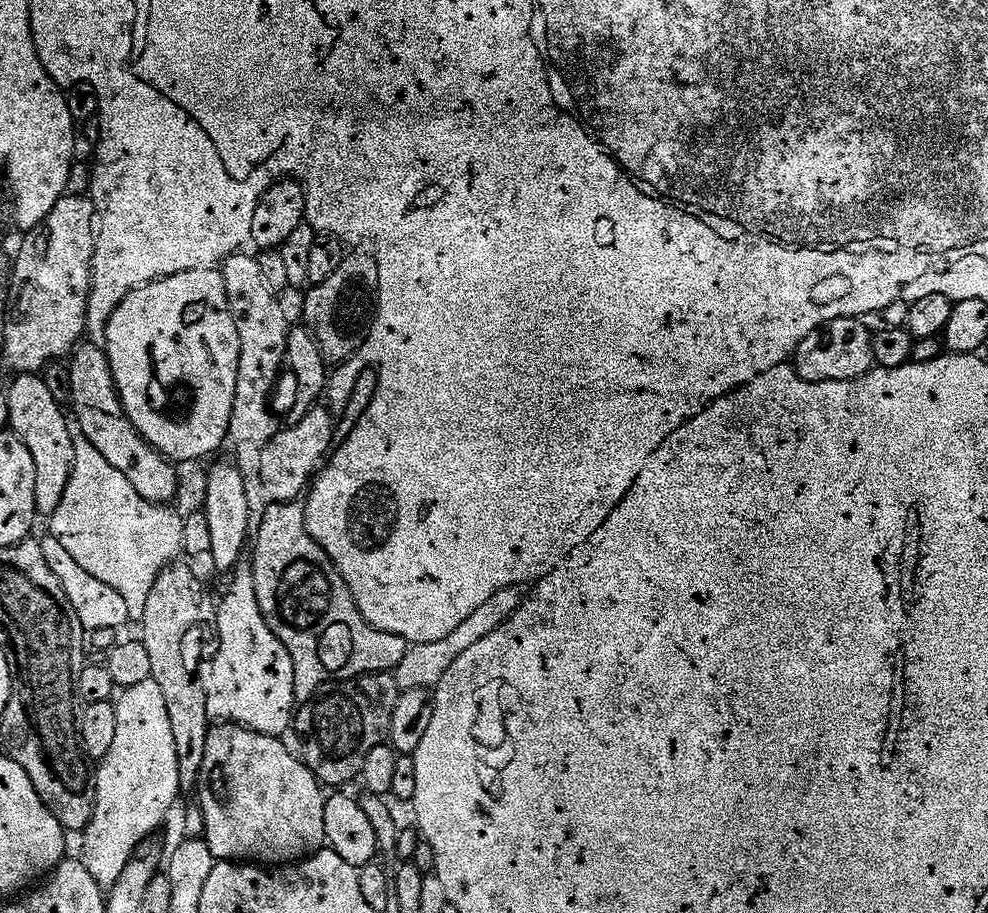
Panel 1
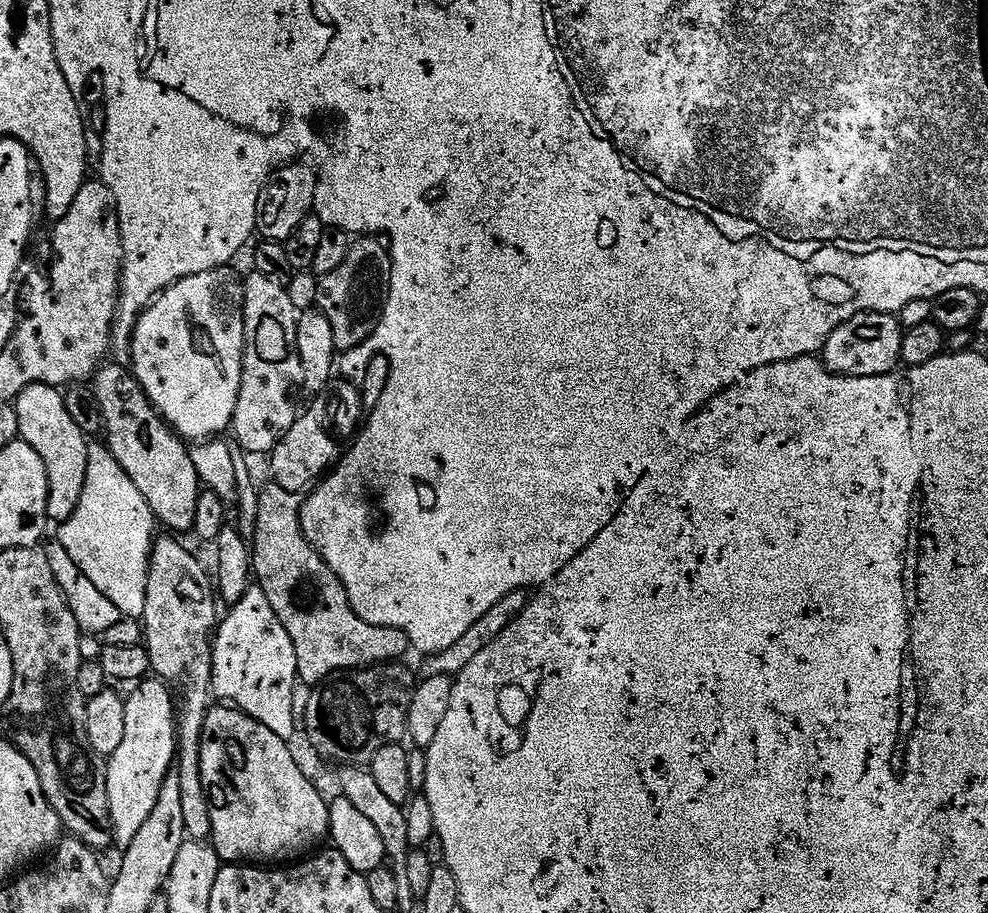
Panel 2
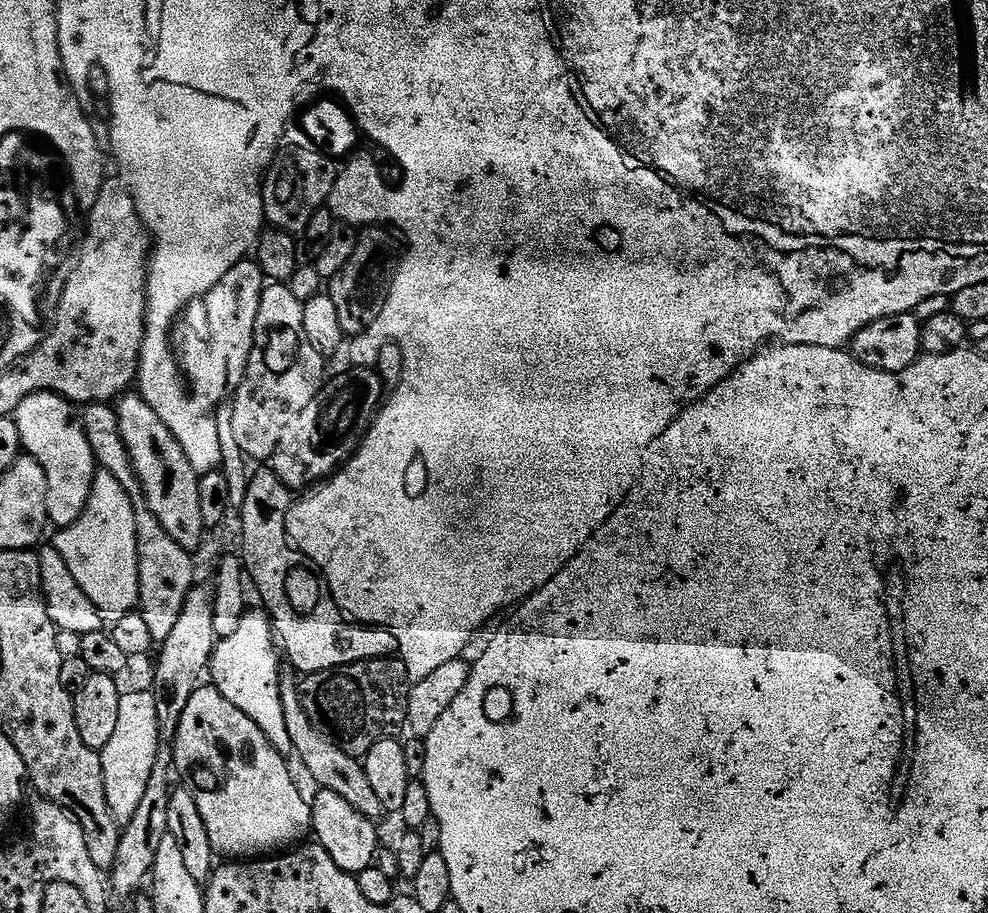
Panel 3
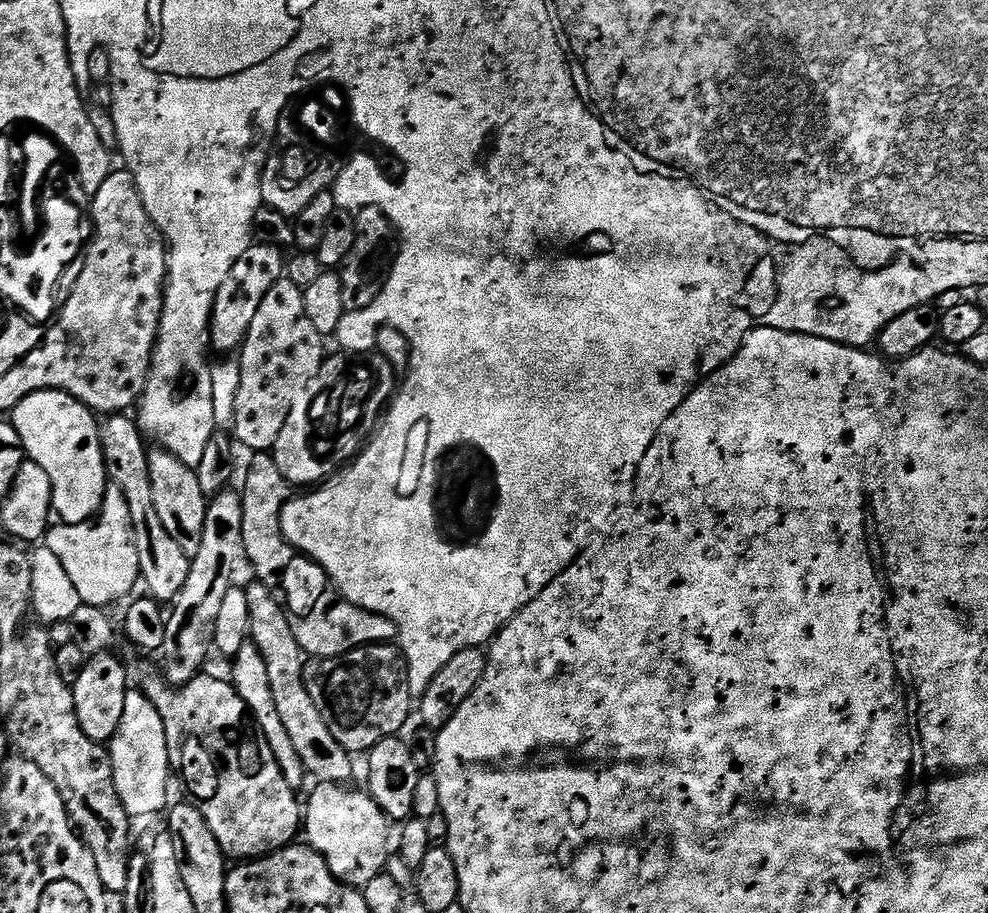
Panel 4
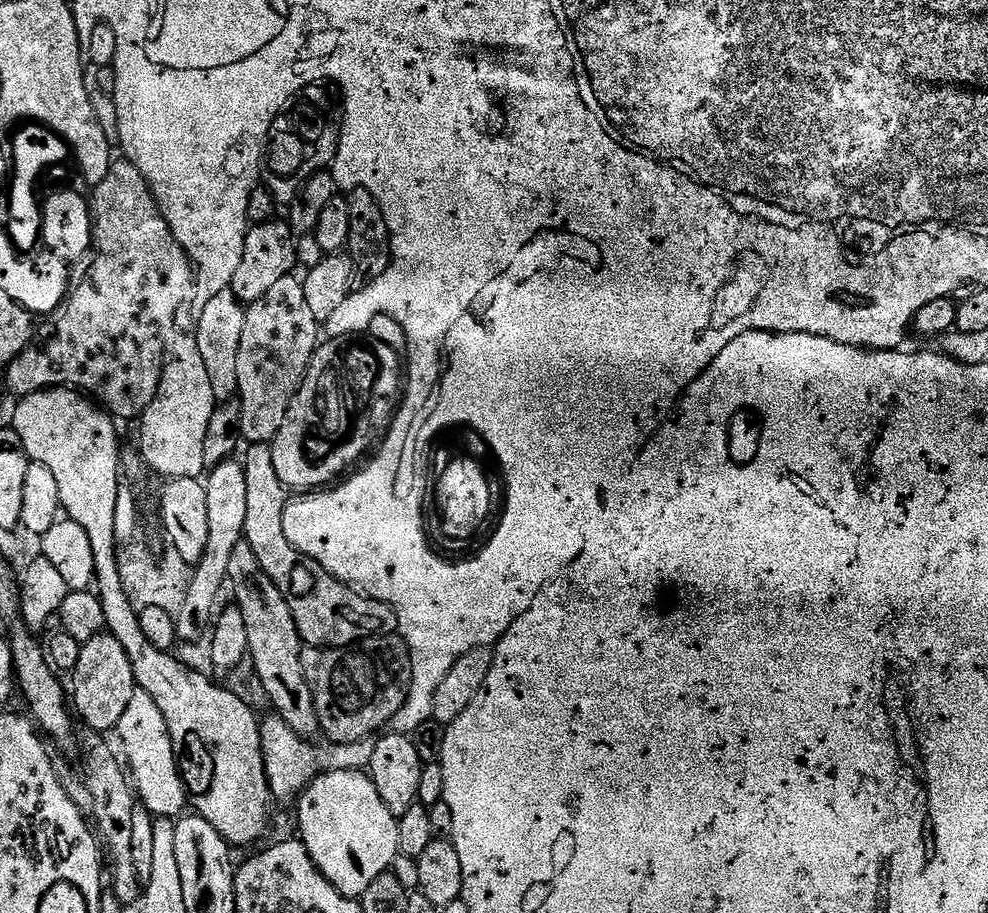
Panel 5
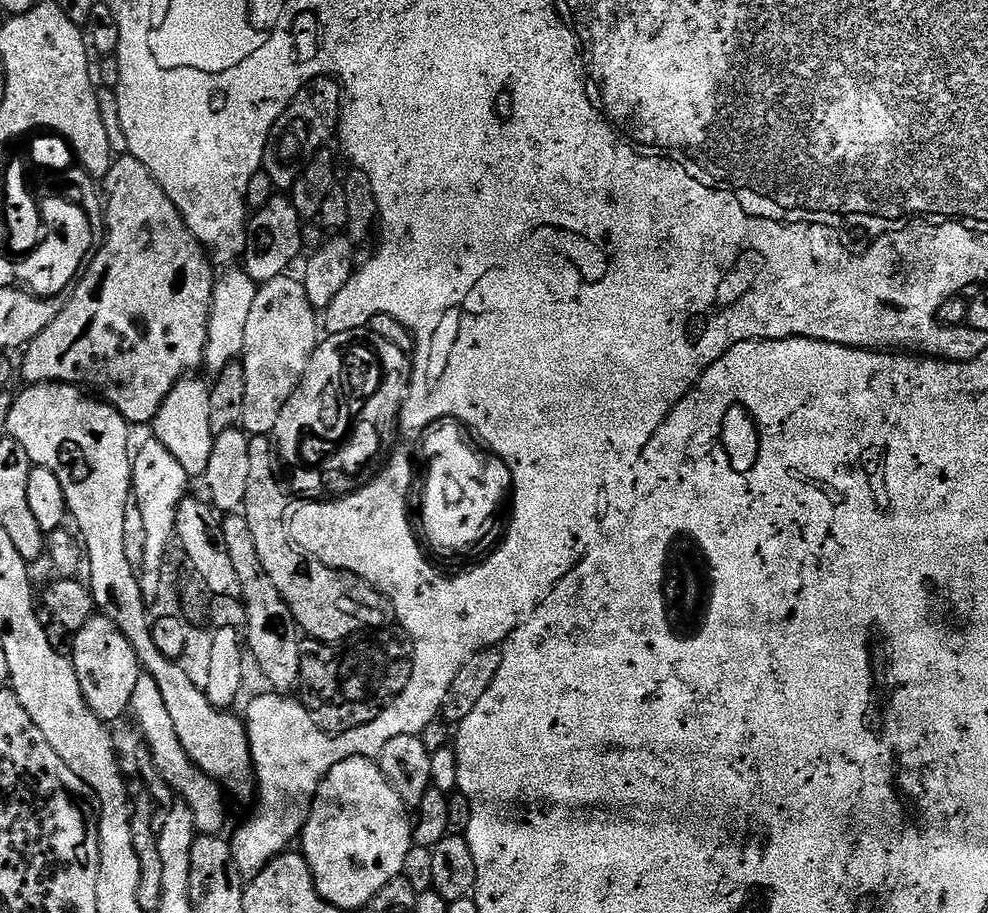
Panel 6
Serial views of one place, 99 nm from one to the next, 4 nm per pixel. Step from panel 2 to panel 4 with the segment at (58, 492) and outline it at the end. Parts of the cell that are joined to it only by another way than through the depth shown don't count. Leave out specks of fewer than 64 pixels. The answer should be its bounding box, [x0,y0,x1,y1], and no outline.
[10,392,110,524]

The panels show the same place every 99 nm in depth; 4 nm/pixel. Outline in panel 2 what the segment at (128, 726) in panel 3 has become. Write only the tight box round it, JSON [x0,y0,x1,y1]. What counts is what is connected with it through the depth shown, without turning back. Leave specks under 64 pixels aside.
[102,678,178,850]

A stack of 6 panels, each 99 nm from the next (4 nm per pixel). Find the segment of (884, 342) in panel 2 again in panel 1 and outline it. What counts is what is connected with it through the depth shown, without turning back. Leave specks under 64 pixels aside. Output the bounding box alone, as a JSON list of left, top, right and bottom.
[794,318,874,382]

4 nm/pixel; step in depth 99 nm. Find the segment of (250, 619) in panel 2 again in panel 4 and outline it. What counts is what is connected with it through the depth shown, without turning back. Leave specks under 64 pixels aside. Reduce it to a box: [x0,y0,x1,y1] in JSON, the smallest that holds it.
[230,642,306,790]

